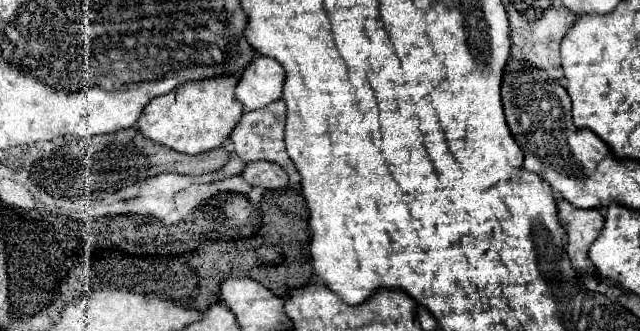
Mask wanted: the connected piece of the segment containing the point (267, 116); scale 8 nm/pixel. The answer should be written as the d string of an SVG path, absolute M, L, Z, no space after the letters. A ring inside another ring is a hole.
M275 100L269 106L261 108L261 110L253 110L241 116L237 128L231 132L231 142L233 142L233 150L235 154L243 160L243 162L255 162L255 160L267 160L267 162L275 162L279 164L287 174L291 182L299 182L299 172L295 170L291 158L287 156L285 150L285 140L283 140L283 132L285 132L285 102L283 100Z

